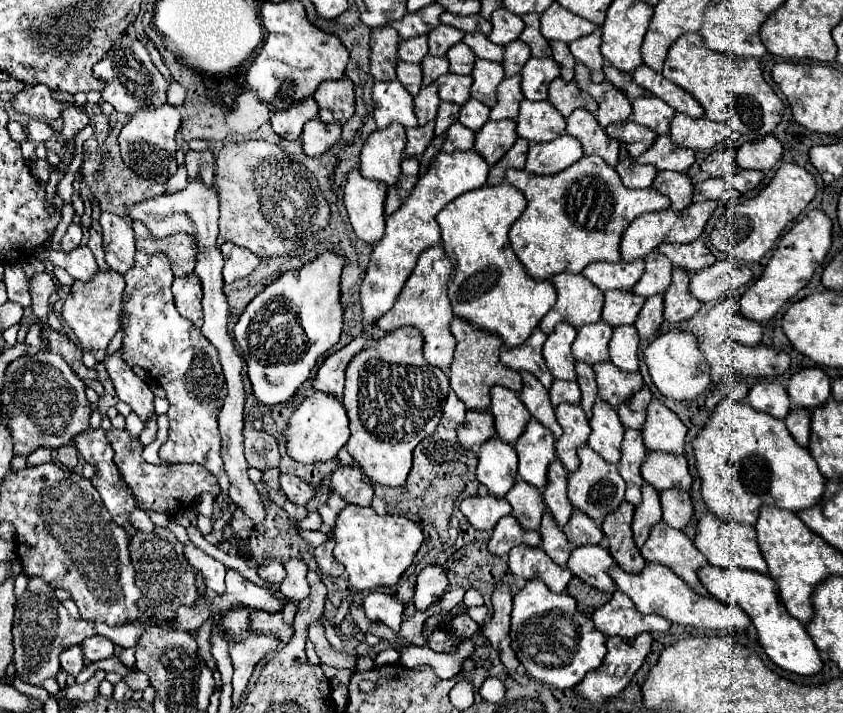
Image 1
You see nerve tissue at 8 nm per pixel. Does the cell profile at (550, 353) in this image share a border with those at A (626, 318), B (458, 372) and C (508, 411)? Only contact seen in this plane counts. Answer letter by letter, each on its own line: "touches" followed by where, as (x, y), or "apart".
A: apart
B: apart
C: apart

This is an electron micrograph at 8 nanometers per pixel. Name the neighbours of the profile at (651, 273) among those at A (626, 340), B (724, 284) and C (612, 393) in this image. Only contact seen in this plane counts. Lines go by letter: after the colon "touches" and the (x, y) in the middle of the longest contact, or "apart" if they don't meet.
A: apart
B: apart
C: apart

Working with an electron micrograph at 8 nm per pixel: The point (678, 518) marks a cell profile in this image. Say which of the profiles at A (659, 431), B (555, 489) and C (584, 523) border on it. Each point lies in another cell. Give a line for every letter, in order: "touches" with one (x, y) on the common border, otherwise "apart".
A: apart
B: apart
C: apart

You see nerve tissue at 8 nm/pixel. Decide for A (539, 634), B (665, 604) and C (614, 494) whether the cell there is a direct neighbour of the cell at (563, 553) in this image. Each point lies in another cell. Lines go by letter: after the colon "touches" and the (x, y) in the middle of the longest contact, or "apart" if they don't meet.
A: apart
B: apart
C: apart

